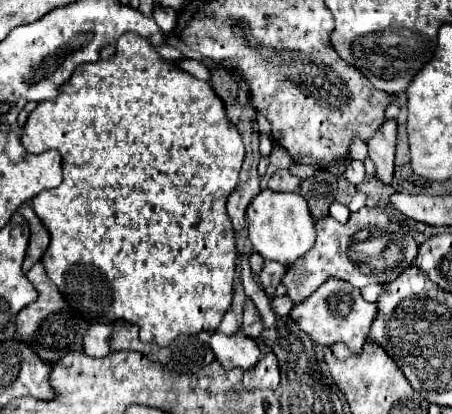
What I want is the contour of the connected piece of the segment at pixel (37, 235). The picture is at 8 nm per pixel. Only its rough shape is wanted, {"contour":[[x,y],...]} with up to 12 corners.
{"contour":[[30,204],[18,212],[30,226],[30,244],[22,268],[28,272],[42,258],[50,234]]}

